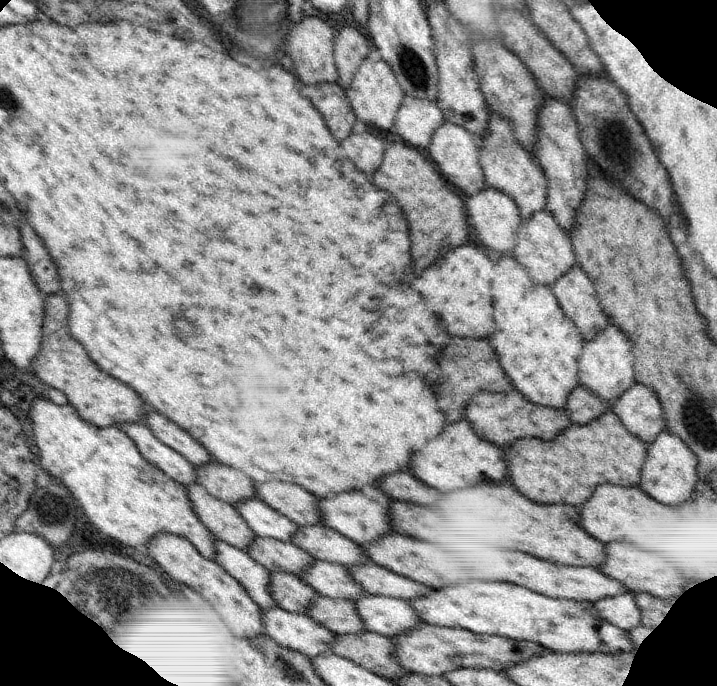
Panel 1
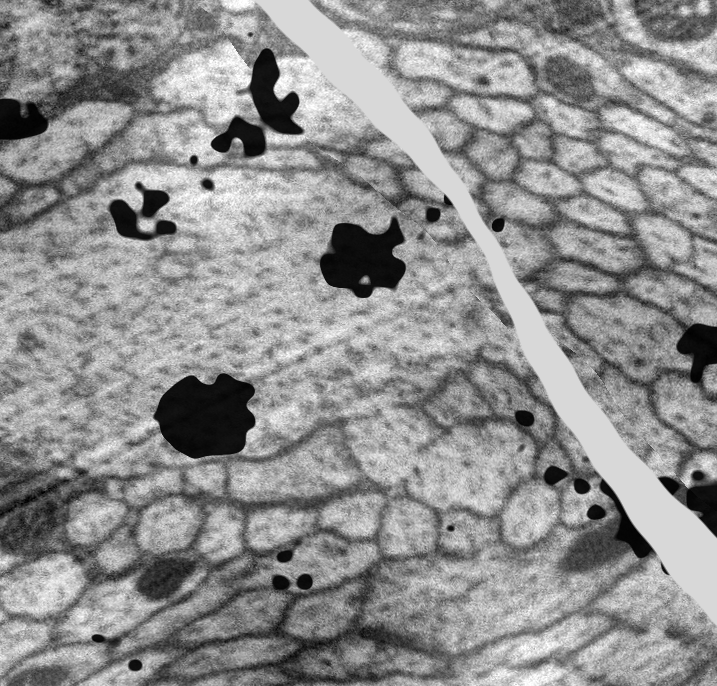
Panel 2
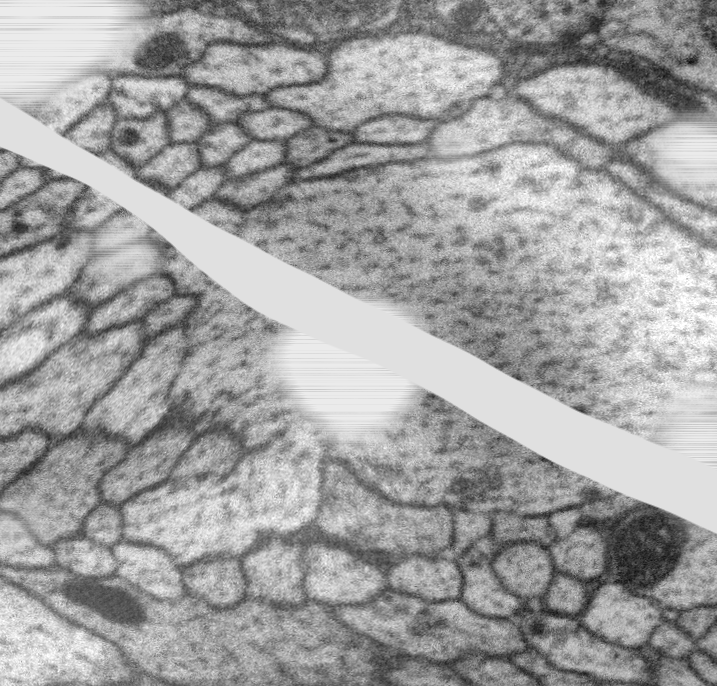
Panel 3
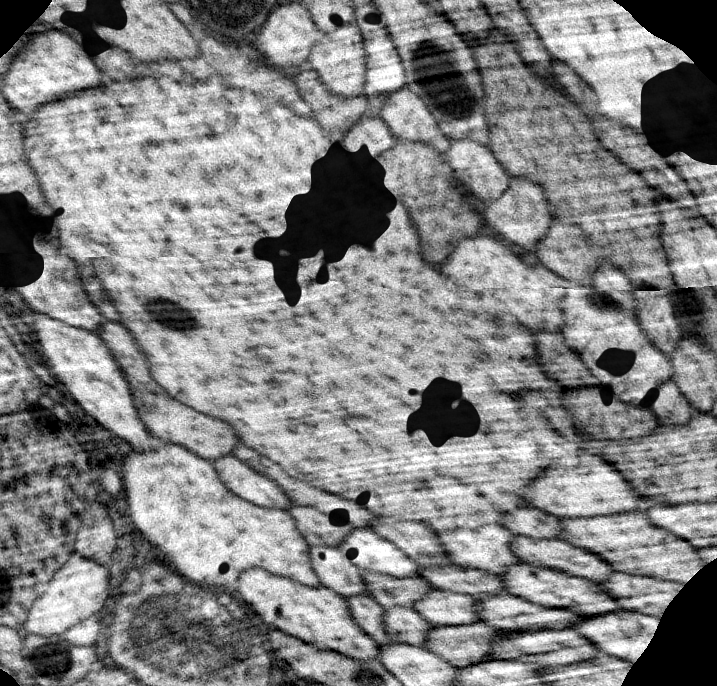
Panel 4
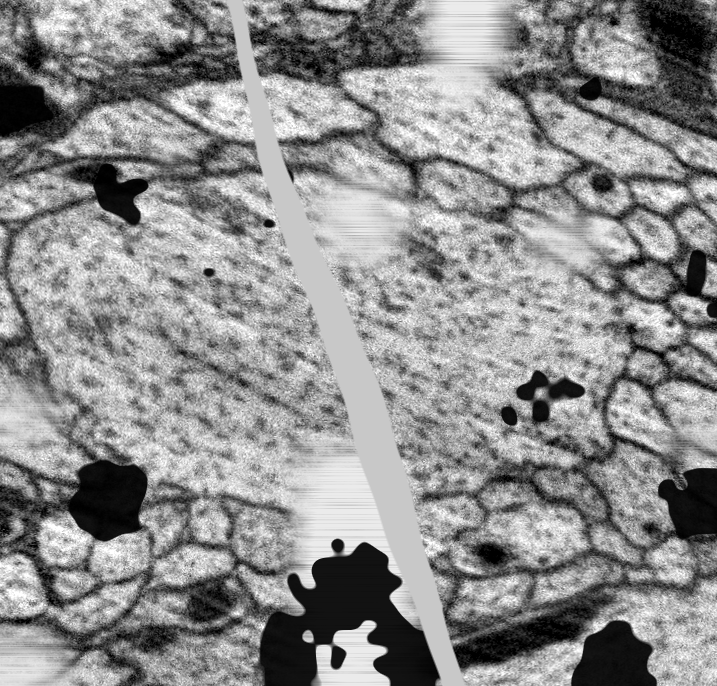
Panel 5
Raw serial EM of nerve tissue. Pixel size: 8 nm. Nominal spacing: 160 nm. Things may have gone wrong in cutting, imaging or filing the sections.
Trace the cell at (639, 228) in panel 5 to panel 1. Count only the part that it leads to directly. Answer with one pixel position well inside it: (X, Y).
(272, 554)

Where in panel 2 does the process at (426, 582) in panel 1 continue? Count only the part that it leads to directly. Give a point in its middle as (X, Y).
(614, 254)

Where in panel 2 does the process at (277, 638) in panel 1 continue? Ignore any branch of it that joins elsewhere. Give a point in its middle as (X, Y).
(570, 121)

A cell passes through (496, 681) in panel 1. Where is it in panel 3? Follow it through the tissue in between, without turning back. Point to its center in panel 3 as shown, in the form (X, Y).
(28, 180)

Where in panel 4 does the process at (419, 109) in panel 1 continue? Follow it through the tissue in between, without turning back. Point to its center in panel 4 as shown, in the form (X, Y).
(385, 73)

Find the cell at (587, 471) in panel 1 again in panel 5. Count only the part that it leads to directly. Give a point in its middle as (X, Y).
(641, 491)

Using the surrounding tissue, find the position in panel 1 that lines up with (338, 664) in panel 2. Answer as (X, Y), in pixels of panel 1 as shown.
(595, 79)

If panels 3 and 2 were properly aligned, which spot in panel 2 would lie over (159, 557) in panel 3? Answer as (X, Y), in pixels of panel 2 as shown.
(511, 518)

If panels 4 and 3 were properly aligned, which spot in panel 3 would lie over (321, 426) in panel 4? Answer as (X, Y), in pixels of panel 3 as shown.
(368, 221)

